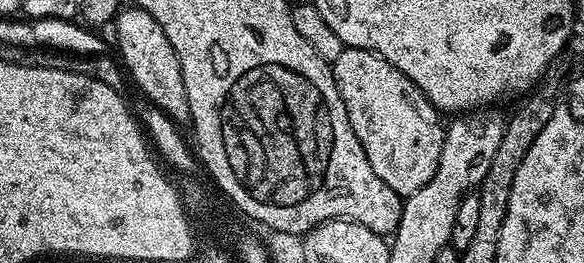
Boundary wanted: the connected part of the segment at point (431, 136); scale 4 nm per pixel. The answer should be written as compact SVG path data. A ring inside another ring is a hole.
M346 47L331 66L339 97L347 109L347 121L351 129L355 129L355 137L359 137L359 145L363 145L363 153L367 153L371 169L375 169L375 174L390 189L395 189L399 196L404 197L423 189L423 185L427 185L427 181L435 177L435 169L439 169L439 153L443 153L445 144L442 116L432 101L422 93L419 85L415 85L415 81L411 81L411 77L395 69L395 65L391 65L375 51L364 51L361 47Z

